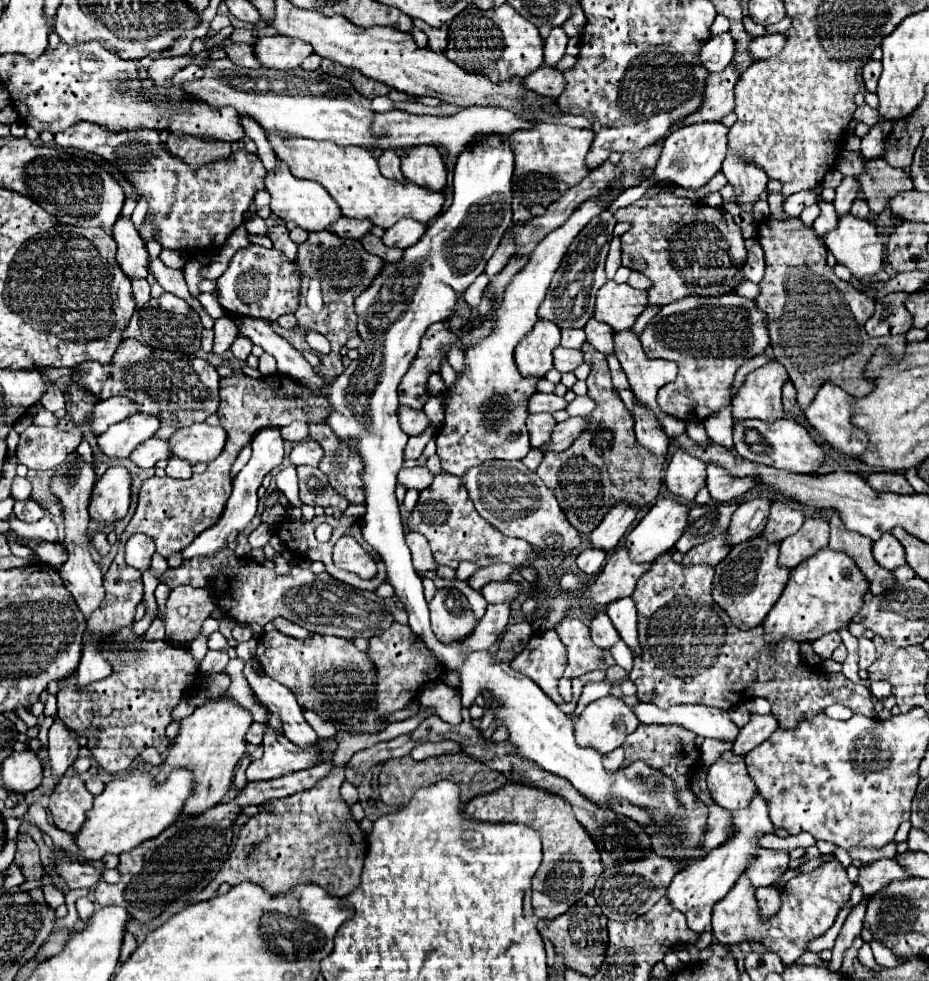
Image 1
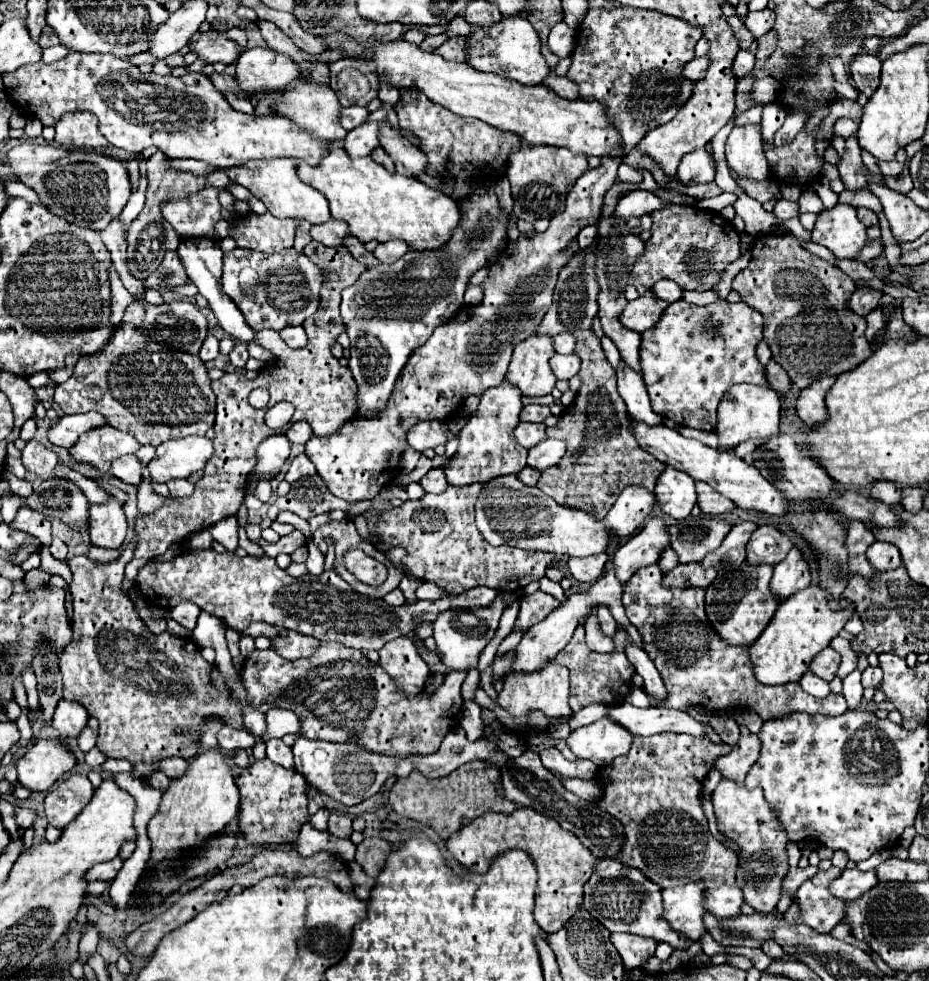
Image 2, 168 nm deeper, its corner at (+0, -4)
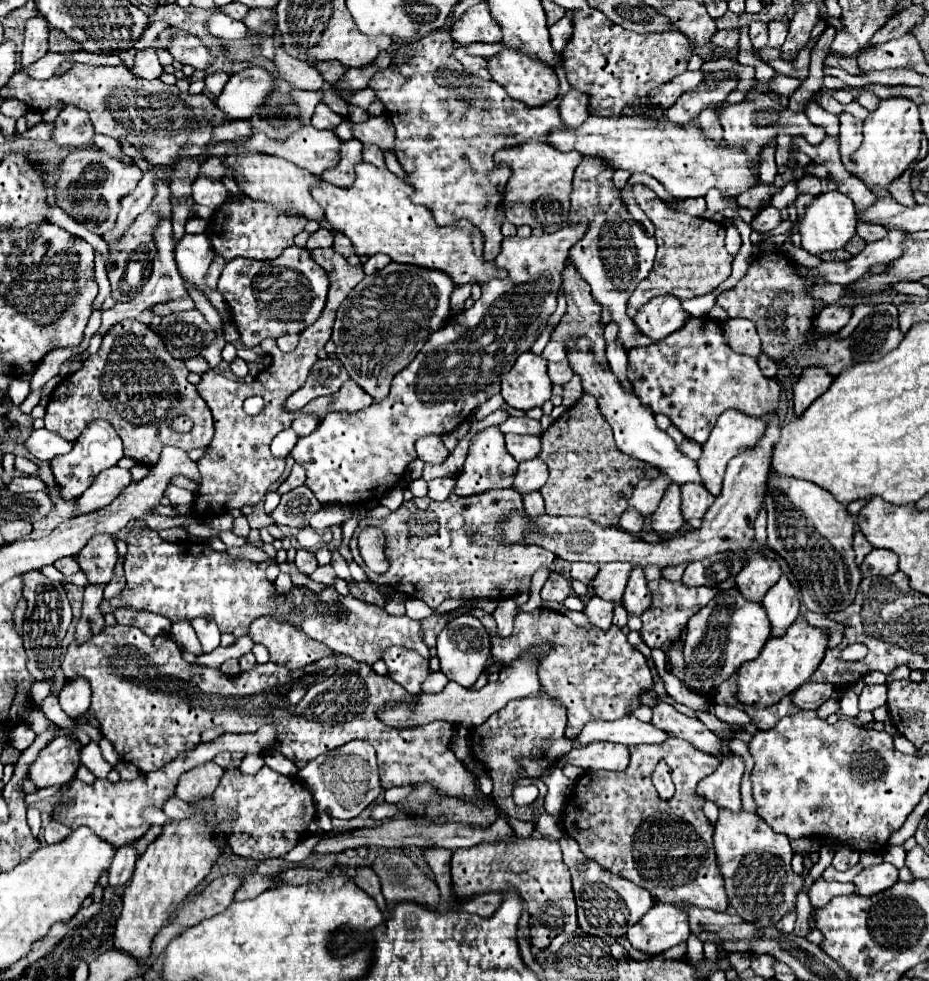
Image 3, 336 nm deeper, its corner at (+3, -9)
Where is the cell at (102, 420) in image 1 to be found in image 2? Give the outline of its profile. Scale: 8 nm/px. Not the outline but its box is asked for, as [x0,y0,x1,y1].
[48,411,106,449]

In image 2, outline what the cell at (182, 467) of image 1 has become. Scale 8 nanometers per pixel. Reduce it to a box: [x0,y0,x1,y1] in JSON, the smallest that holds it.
[166,479,194,497]

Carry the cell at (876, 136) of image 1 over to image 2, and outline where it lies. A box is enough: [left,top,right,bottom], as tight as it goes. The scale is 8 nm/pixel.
[878,159,904,177]

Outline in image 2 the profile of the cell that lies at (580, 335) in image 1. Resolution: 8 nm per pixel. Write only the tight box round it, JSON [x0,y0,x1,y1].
[552,333,576,355]

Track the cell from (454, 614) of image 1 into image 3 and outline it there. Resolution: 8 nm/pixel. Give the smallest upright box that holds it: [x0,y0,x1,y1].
[437,618,489,686]

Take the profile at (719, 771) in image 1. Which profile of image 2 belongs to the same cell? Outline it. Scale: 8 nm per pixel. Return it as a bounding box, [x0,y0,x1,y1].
[712,779,790,913]

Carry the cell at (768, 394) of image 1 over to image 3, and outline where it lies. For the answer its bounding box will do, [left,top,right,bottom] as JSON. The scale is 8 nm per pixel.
[697,408,765,496]

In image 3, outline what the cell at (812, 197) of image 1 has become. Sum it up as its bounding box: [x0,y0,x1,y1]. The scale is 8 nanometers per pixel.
[751,206,781,232]

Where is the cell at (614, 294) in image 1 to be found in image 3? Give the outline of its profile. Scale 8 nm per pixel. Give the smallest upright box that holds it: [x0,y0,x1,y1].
[633,296,689,340]

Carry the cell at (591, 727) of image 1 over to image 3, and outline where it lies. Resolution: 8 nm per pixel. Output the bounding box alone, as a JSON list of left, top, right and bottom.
[569,742,629,772]

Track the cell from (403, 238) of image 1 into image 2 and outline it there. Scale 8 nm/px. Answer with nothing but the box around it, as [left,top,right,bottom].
[374,241,410,263]

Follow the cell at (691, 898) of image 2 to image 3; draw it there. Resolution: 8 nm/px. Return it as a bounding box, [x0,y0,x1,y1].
[627,904,689,954]

